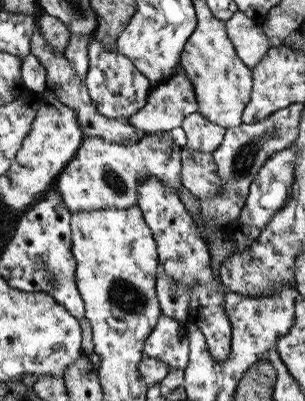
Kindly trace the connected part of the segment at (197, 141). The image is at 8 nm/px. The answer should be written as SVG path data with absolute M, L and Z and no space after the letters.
M197 111L186 117L181 127L187 135L186 146L202 153L213 153L225 136L224 127L208 121Z

